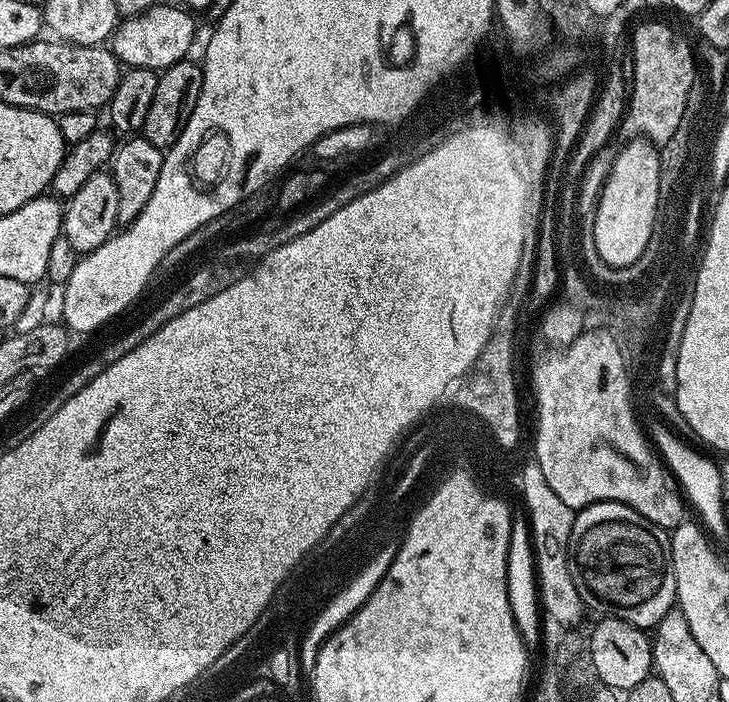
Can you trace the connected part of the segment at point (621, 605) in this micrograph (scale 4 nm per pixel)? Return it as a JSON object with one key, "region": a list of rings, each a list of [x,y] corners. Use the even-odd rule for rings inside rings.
{"region":[[[607,500],[575,513],[568,565],[585,609],[600,612],[596,614],[652,630],[676,604],[669,533],[625,504]]]}

